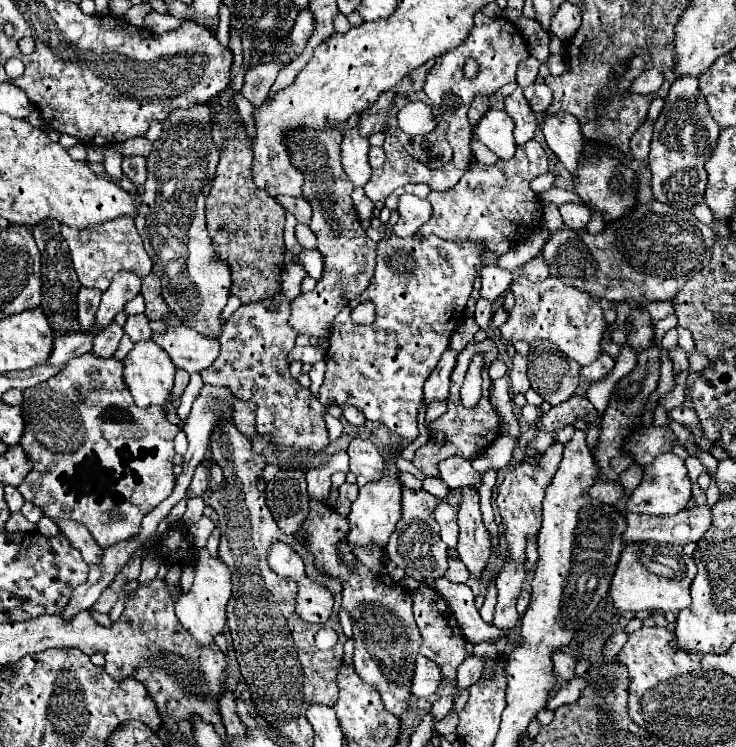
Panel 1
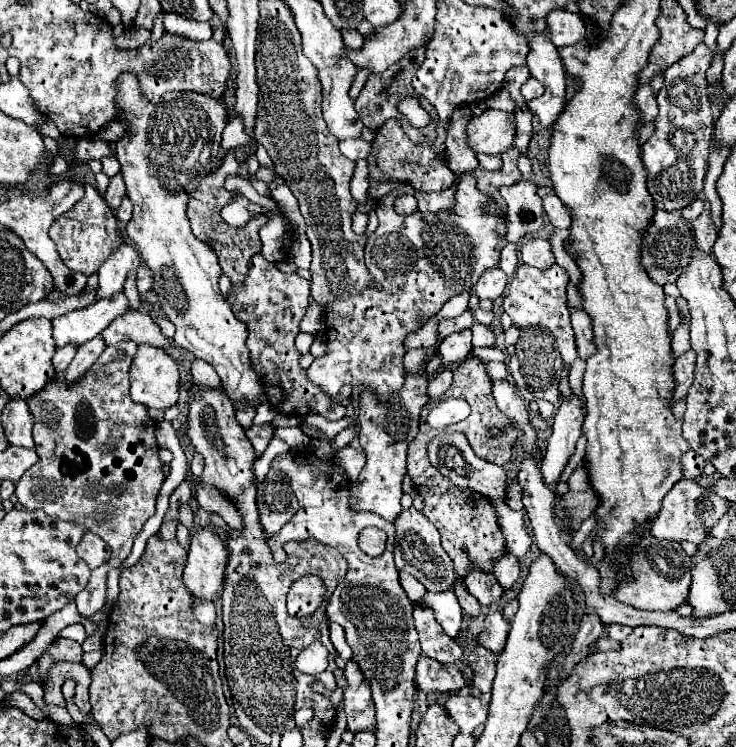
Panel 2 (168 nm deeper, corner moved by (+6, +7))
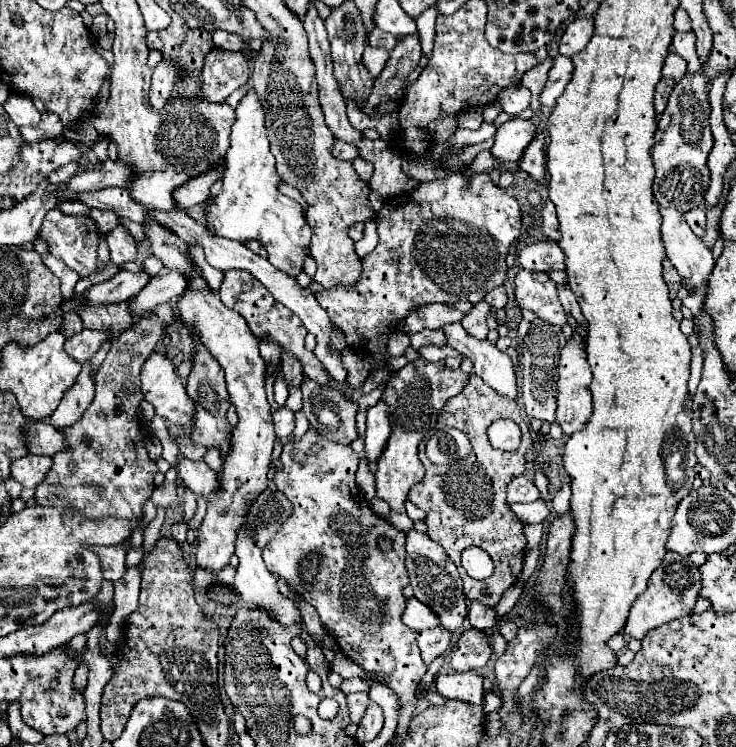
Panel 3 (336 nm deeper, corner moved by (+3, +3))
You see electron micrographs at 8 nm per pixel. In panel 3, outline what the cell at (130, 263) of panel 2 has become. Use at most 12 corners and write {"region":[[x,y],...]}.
{"region":[[123,226],[107,232],[111,264],[137,260],[137,244]]}

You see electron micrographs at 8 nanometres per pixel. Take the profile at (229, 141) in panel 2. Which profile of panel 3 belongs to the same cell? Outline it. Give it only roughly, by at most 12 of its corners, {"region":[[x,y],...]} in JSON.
{"region":[[219,164],[177,190],[181,208],[205,202],[211,186],[223,178]]}

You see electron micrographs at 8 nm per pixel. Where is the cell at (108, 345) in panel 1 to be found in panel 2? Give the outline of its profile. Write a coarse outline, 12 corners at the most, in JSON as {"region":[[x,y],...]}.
{"region":[[100,336],[82,344],[64,372],[76,384],[104,352]]}

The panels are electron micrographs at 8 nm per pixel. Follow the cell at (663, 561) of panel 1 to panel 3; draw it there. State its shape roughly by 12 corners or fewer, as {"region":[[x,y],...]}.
{"region":[[667,552],[633,602],[621,632],[651,628],[691,614],[699,568]]}

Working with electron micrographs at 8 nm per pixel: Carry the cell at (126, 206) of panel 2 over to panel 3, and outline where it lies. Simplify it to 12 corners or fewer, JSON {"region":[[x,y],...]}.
{"region":[[121,218],[119,224],[129,228],[129,234],[137,242],[145,240],[143,226],[129,218]]}

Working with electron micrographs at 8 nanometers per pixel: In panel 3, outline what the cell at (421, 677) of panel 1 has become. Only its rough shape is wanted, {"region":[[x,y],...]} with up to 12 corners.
{"region":[[473,670],[435,676],[445,698],[483,702],[483,678]]}

